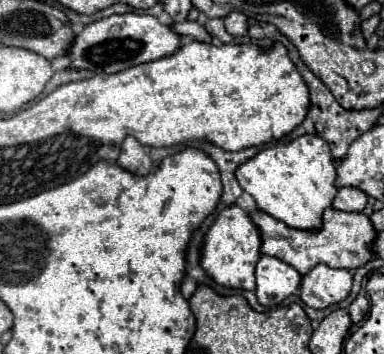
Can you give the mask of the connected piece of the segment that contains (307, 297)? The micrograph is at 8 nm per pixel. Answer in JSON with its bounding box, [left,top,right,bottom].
[300,264,352,310]

